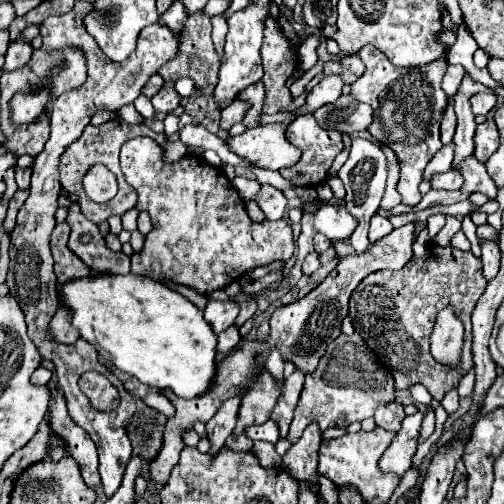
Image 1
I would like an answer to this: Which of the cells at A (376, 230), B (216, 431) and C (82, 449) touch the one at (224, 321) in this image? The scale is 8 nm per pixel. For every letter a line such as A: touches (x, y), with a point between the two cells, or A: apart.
A: apart
B: apart
C: apart

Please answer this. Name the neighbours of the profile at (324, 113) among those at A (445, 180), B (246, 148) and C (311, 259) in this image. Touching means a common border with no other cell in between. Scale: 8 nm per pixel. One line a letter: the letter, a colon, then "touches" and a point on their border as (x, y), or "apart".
A: apart
B: apart
C: apart

